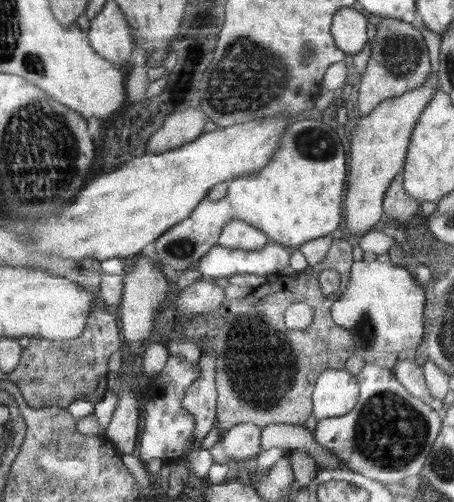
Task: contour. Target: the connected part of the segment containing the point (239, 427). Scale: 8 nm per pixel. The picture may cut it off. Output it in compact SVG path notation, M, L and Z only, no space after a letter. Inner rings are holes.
M236 424L224 433L221 442L216 442L208 450L217 464L255 458L261 450L260 429L255 424Z

